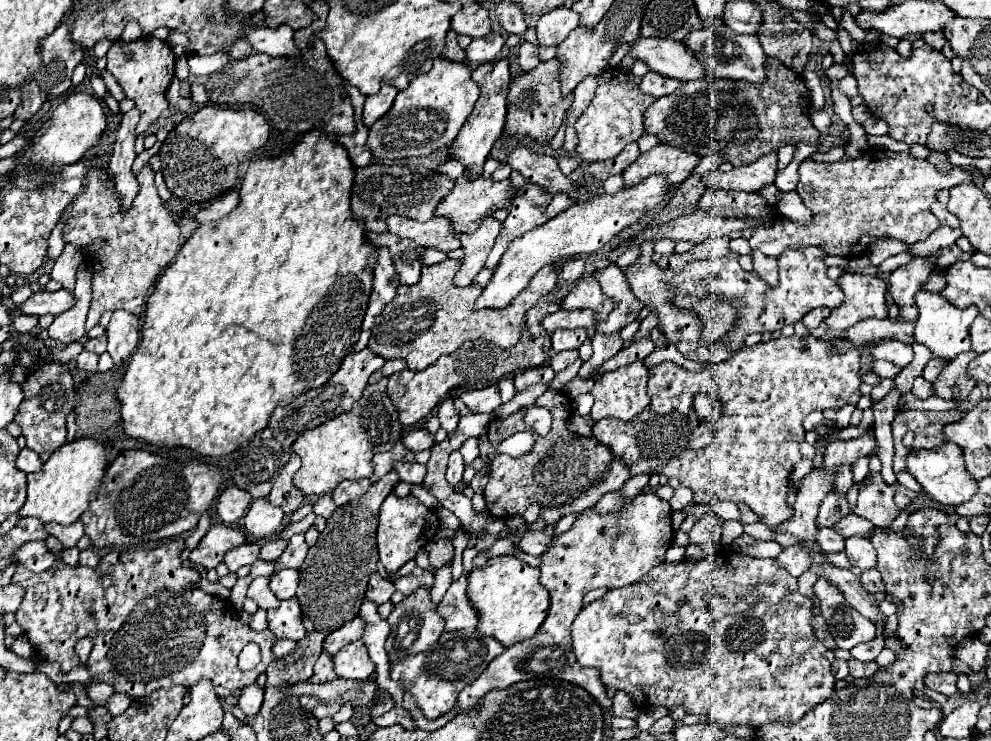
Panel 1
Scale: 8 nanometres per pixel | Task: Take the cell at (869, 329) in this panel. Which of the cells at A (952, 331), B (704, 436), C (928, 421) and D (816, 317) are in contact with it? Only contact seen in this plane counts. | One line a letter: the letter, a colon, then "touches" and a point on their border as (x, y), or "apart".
A: touches (913, 332)
B: touches (851, 343)
C: apart
D: apart

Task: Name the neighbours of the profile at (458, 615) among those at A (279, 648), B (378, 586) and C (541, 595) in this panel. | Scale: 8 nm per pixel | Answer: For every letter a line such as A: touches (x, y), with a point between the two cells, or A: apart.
A: apart
B: apart
C: touches (469, 601)

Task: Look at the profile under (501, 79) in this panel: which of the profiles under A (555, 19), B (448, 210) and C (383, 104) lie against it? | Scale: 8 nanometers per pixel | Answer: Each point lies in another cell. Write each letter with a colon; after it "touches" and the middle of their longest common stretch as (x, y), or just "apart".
A: apart
B: touches (469, 176)
C: apart

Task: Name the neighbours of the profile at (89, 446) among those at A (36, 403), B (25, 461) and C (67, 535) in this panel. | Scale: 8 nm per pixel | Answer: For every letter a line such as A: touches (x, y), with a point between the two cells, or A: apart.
A: touches (58, 447)
B: touches (36, 471)
C: touches (61, 523)

